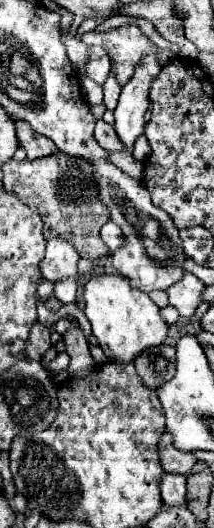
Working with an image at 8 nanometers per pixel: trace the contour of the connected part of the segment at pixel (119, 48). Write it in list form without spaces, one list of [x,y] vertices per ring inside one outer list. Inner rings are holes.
[[[121,26],[109,32],[87,32],[81,40],[107,50],[111,70],[121,86],[129,82],[139,58],[151,48],[151,40],[137,26]]]

